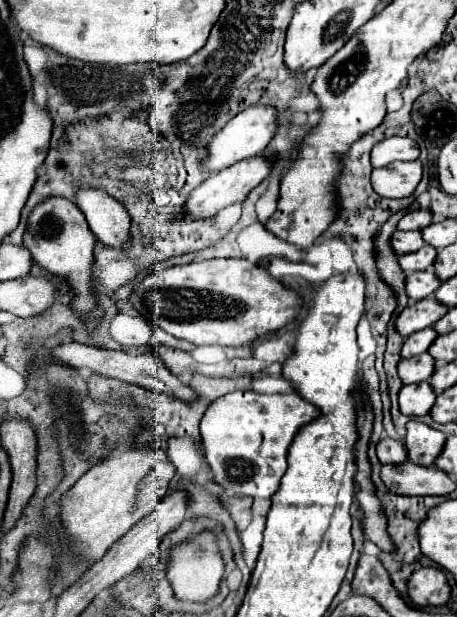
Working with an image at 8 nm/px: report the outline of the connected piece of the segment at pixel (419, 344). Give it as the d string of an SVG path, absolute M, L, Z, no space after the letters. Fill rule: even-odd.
M428 327L428 329L422 329L422 331L416 331L412 333L410 337L406 337L404 345L402 345L402 357L408 359L408 357L414 357L414 355L420 355L424 351L428 351L428 347L432 345L432 341L438 337L438 333Z

